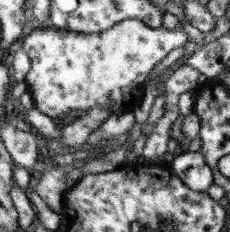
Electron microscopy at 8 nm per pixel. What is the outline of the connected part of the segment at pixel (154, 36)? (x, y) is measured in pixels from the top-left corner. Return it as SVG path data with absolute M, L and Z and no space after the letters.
M125 19L113 25L110 29L103 31L97 34L89 34L84 35L81 32L73 32L73 31L64 31L64 30L57 30L55 27L52 27L46 24L43 27L38 27L37 29L33 30L31 34L29 34L23 41L22 48L30 57L32 62L32 68L30 72L26 75L24 87L29 93L32 93L33 97L33 108L39 111L42 115L47 115L49 118L58 118L58 119L66 119L69 116L67 113L72 111L83 111L85 113L93 110L94 108L103 108L107 107L110 108L111 113L116 112L133 112L135 107L139 105L141 101L141 97L144 93L144 82L146 76L151 72L153 67L164 58L167 53L171 50L183 47L183 45L188 41L187 34L185 30L182 29L183 23L179 23L180 27L176 31L170 31L164 29L163 27L159 28L147 28L144 23L141 23L138 19Z

